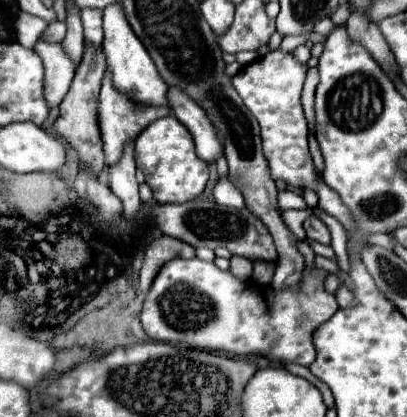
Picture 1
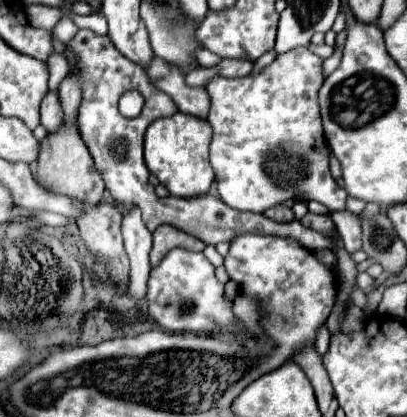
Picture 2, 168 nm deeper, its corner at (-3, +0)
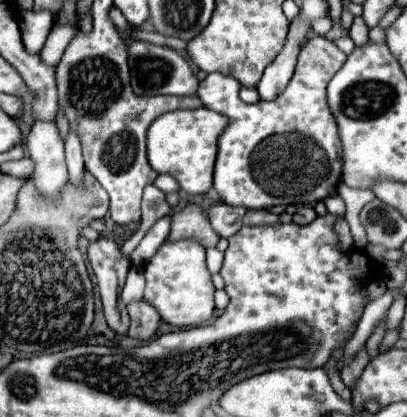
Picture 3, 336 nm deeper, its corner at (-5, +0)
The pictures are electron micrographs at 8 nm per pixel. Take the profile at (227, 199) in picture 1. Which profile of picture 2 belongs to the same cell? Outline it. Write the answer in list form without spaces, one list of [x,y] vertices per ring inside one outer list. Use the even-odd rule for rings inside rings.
[[[296,47],[296,49],[290,49],[288,53],[282,53],[274,59],[272,65],[264,67],[260,73],[256,75],[246,75],[246,77],[238,77],[238,79],[228,79],[228,77],[214,77],[208,85],[206,85],[206,91],[210,95],[210,115],[208,115],[208,123],[212,125],[212,143],[210,143],[210,163],[212,163],[212,169],[216,173],[216,185],[218,185],[218,193],[220,193],[220,199],[232,207],[232,209],[240,209],[240,211],[254,211],[254,213],[262,213],[266,211],[268,207],[274,207],[278,203],[284,203],[288,199],[296,199],[296,201],[310,201],[310,199],[316,199],[318,203],[326,205],[330,211],[344,211],[346,209],[346,191],[340,189],[336,185],[336,181],[332,179],[330,175],[330,169],[328,169],[328,153],[326,149],[318,149],[320,143],[324,141],[324,133],[322,133],[322,123],[320,123],[320,111],[318,111],[318,89],[322,87],[322,59],[316,57],[314,53],[310,53],[306,47]]]

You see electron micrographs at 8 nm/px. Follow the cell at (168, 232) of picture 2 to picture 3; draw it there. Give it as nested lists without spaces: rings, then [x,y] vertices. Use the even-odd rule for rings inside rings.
[[[188,205],[180,213],[172,215],[172,231],[170,241],[194,237],[204,247],[216,247],[220,235],[212,229],[206,209],[202,205]]]

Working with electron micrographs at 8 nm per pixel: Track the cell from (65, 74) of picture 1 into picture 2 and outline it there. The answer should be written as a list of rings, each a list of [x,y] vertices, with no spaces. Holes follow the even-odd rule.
[[[48,91],[40,105],[40,123],[48,129],[48,133],[54,133],[62,123],[62,117],[64,117],[64,109],[60,95],[56,91]]]

